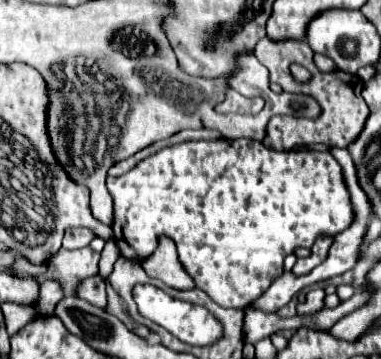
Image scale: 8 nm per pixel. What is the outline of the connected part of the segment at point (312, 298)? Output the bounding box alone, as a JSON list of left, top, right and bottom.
[296,287,324,315]

